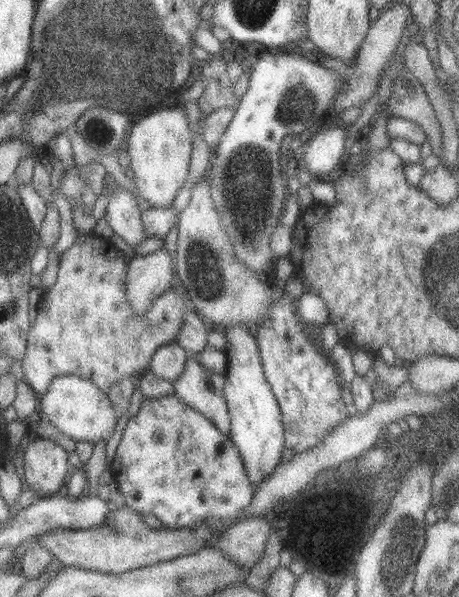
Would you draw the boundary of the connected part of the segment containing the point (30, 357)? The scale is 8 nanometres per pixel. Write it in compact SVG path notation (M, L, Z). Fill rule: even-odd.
M76 233L73 244L59 256L56 280L36 302L35 320L27 330L26 348L19 362L22 372L20 379L41 395L51 379L61 375L79 376L106 393L111 384L131 376L137 370L143 371L157 348L176 343L177 330L181 326L183 312L187 310L183 294L170 287L151 301L143 315L133 315L125 297L126 264L122 253L106 238L92 233Z

